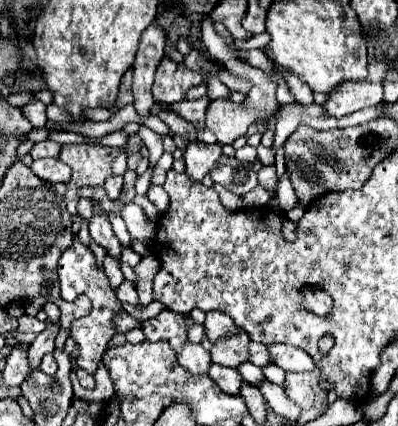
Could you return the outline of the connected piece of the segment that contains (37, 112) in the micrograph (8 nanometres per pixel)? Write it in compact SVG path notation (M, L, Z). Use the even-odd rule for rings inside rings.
M34 100L32 103L27 104L21 107L23 114L34 128L42 128L46 125L47 116L46 116L46 106L39 100Z

